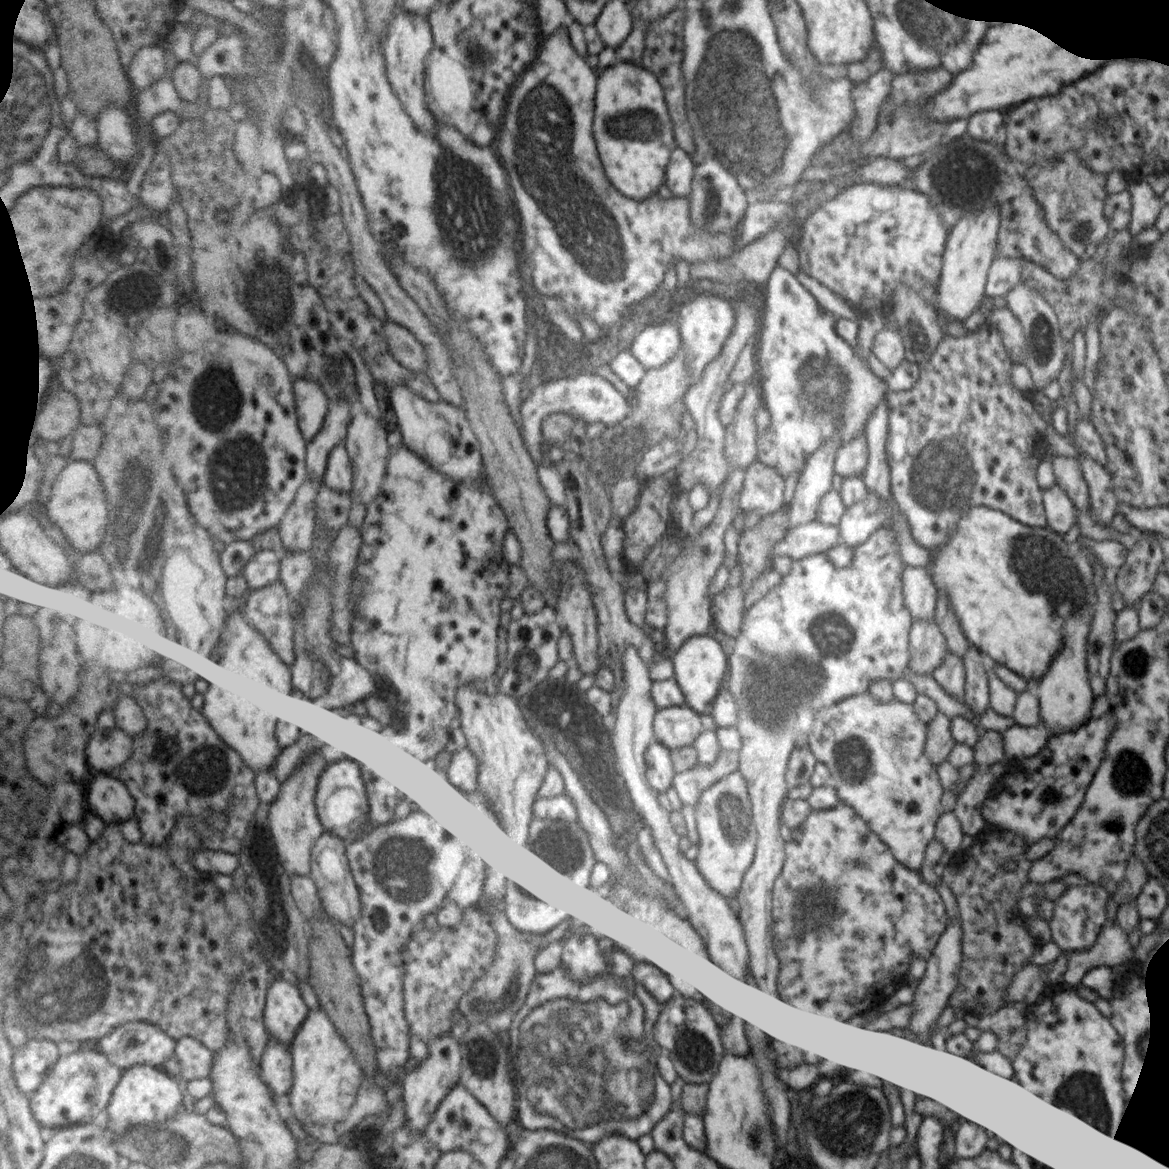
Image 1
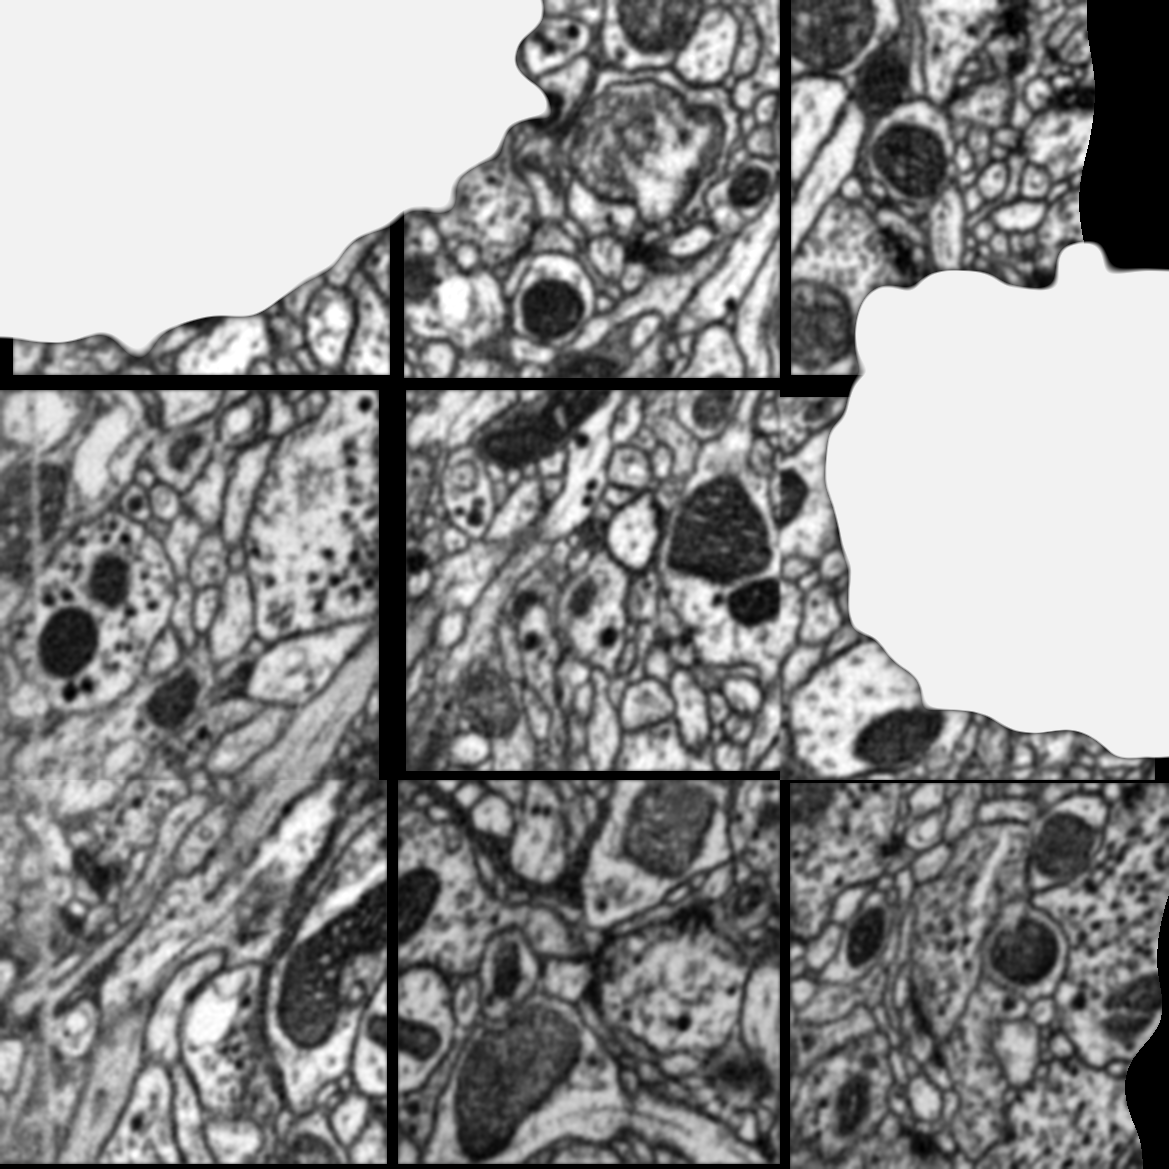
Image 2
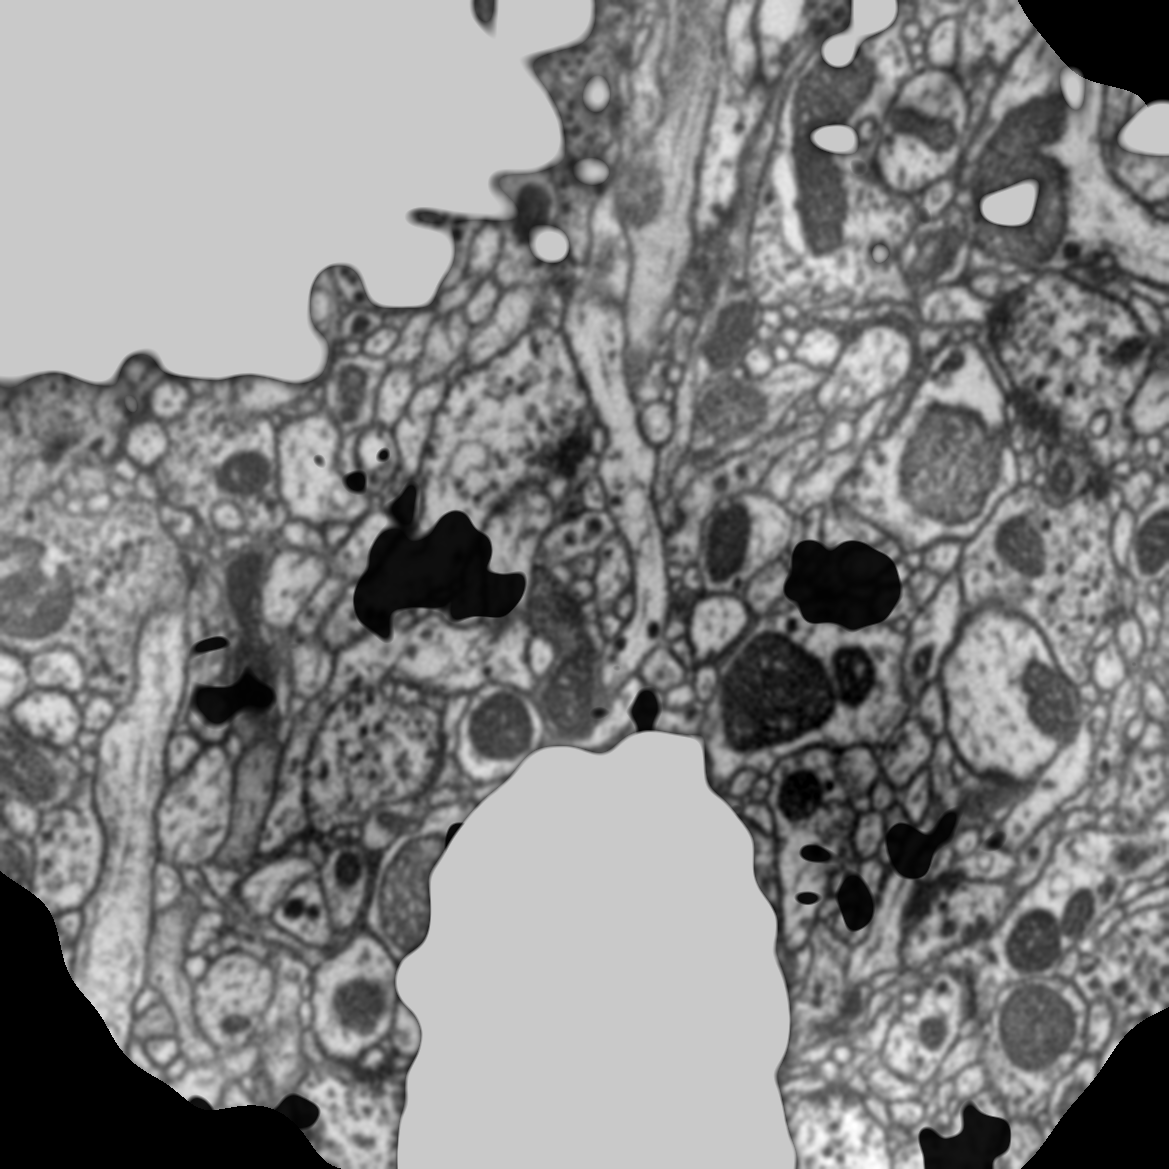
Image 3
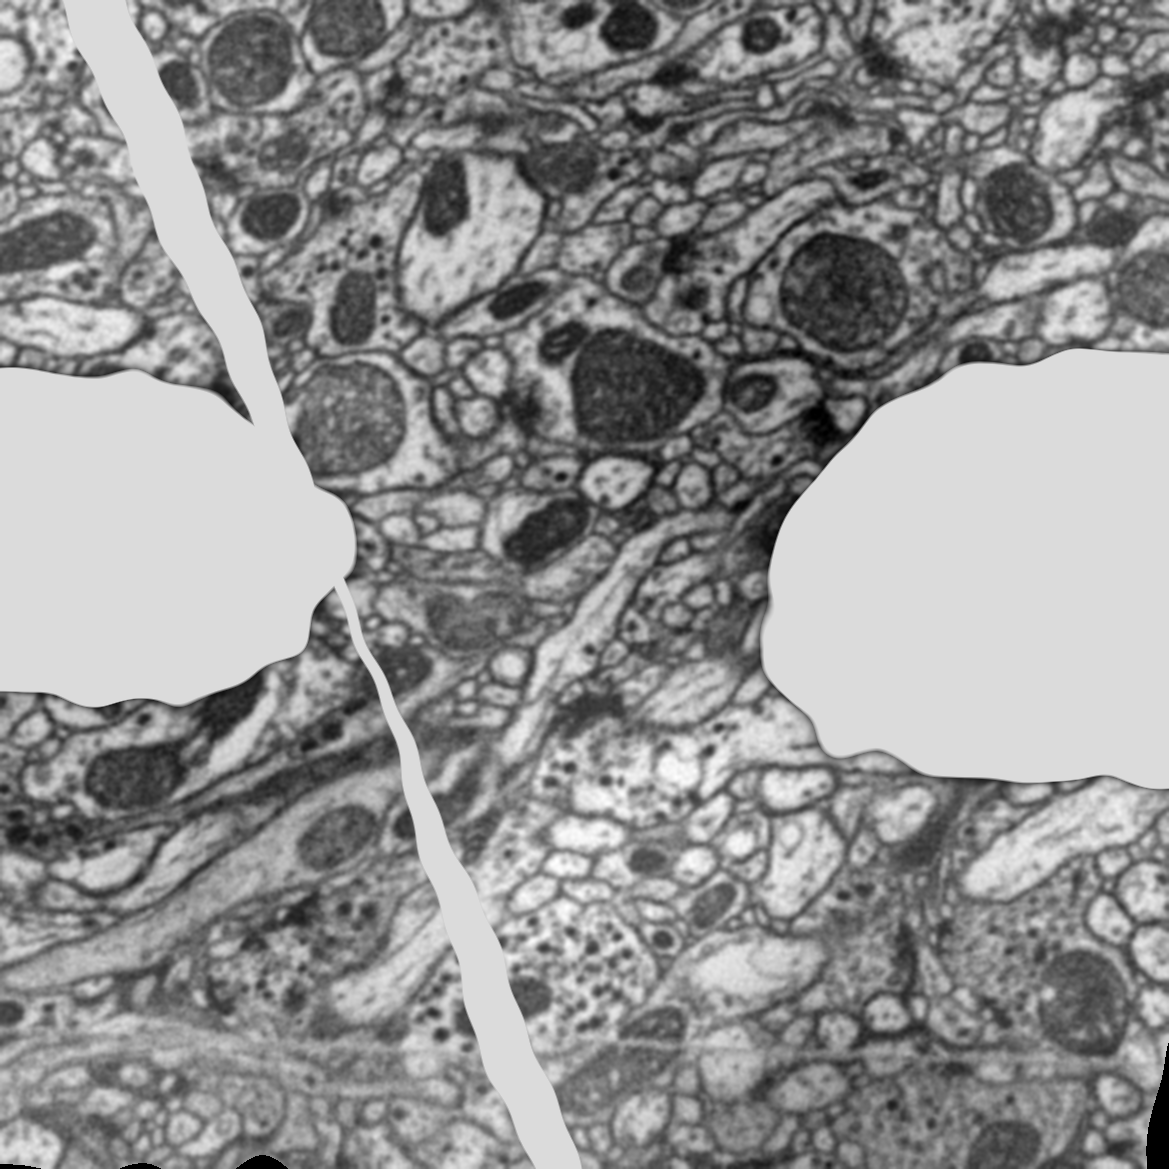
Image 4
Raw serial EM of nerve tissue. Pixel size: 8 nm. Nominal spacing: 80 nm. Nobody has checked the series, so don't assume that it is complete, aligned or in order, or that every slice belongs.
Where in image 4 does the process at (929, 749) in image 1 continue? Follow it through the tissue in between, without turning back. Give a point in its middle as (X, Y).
(675, 222)

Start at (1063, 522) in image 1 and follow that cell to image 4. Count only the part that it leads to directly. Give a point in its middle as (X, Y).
(376, 165)

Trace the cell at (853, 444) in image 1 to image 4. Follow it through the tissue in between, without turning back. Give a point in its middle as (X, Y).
(425, 356)

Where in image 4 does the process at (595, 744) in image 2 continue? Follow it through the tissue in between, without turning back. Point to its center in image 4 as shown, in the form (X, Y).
(457, 508)

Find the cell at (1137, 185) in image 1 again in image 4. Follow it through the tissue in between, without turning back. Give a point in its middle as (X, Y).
(39, 158)

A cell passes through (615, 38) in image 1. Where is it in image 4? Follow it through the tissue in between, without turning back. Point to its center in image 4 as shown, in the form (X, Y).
(36, 728)

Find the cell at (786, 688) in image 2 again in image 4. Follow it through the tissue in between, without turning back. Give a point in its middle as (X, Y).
(542, 254)

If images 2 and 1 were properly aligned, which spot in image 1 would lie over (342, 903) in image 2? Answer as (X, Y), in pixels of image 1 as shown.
(544, 231)

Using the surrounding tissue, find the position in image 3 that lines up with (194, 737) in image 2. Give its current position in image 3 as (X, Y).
(571, 198)

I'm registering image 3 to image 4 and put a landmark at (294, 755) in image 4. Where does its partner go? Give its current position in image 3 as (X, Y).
(737, 214)

